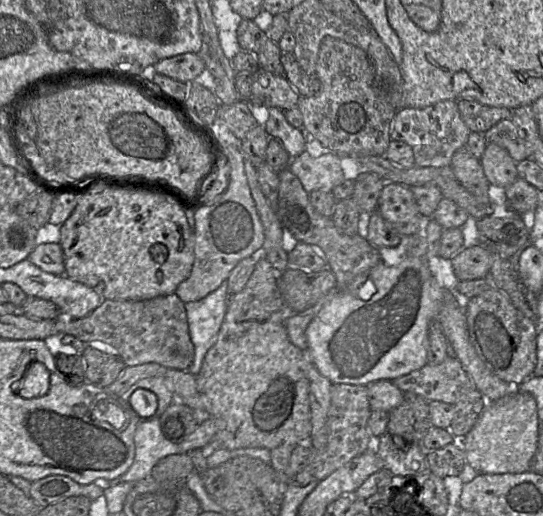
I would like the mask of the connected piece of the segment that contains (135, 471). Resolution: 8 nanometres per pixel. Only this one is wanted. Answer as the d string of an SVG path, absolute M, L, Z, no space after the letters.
M159 418L139 420L134 433L134 444L135 456L130 468L116 479L100 482L105 487L141 481L150 476L151 470L159 460L182 453L179 444L165 438Z

